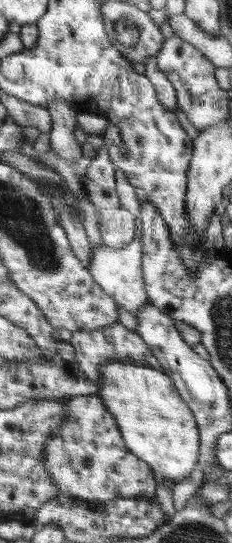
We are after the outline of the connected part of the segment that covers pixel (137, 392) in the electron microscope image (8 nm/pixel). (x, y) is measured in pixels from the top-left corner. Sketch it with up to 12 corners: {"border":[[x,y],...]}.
{"border":[[147,362],[99,365],[97,393],[156,480],[197,468],[195,417]]}

